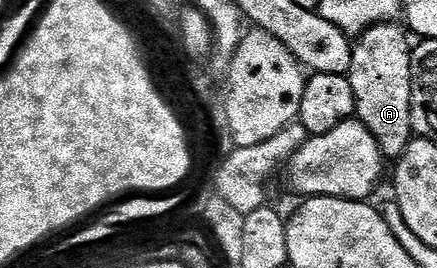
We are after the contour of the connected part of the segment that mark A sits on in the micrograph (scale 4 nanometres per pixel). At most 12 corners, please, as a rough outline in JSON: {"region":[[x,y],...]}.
{"region":[[373,25],[353,42],[357,120],[383,158],[412,127],[411,38]]}

